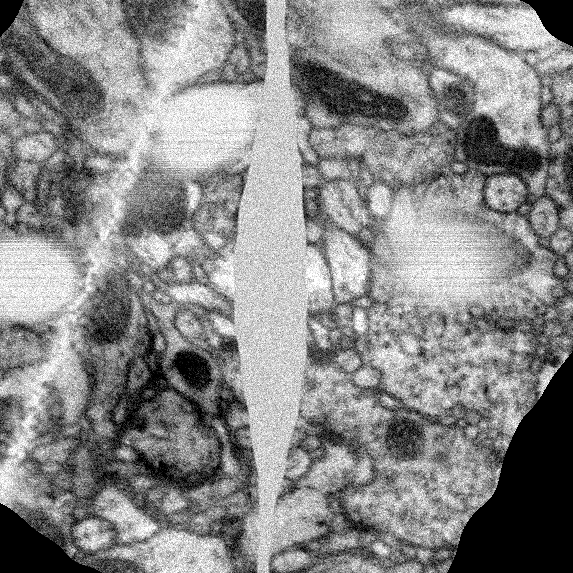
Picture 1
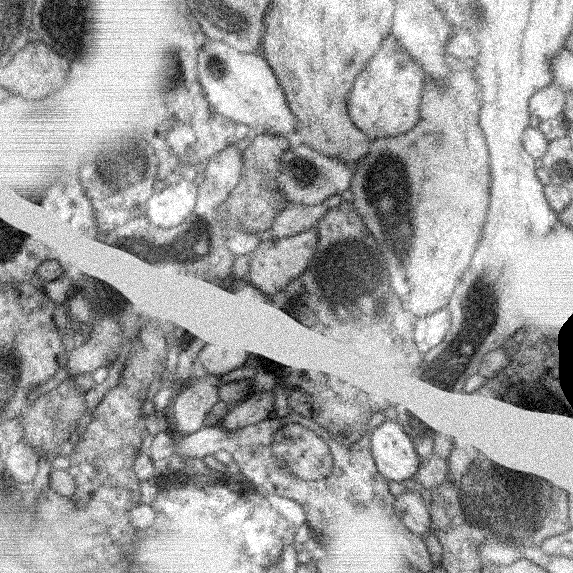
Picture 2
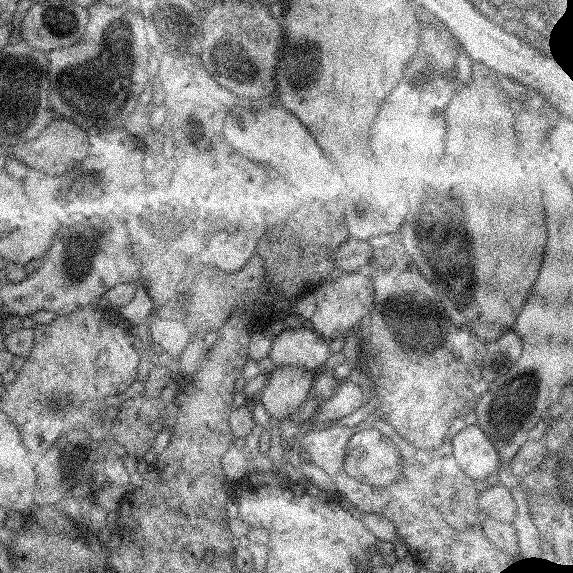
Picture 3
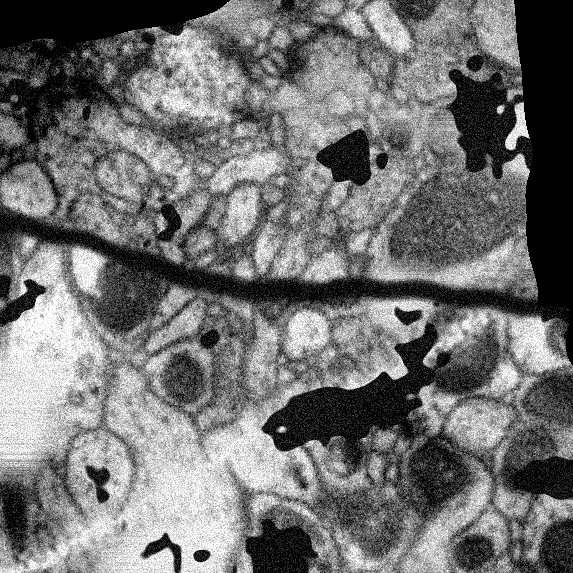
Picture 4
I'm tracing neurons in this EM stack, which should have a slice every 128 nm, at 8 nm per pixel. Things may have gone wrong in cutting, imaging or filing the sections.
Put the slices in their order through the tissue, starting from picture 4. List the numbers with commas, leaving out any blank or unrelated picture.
4, 2, 3, 1

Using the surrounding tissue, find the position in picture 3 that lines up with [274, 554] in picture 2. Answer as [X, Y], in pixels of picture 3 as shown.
[364, 566]

